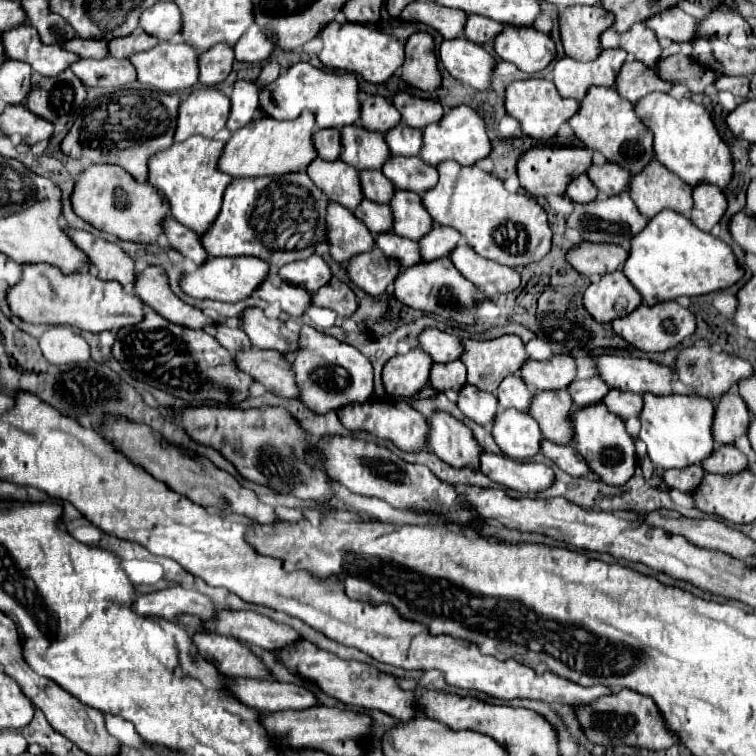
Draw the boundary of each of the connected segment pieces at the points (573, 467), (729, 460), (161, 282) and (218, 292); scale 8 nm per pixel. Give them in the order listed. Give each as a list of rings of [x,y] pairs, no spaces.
[[[542,441],[542,453],[572,477],[584,477],[586,473],[590,473],[582,455],[572,445],[556,445],[552,441]]]
[[[724,445],[718,451],[714,451],[712,457],[708,457],[702,467],[708,473],[718,473],[718,475],[736,475],[744,469],[748,469],[748,457],[740,453],[734,445]]]
[[[148,267],[144,273],[138,273],[138,279],[134,283],[136,295],[152,307],[156,313],[160,313],[164,319],[178,323],[182,327],[190,329],[204,329],[214,327],[216,321],[208,315],[204,315],[200,309],[186,305],[182,299],[178,299],[168,283],[168,275],[162,267]]]
[[[230,257],[230,259],[208,259],[194,273],[182,277],[182,289],[194,299],[212,299],[224,303],[238,303],[248,299],[270,273],[270,265],[264,259],[254,257]]]

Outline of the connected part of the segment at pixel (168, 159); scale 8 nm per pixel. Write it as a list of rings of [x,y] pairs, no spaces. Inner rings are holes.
[[[194,135],[154,155],[148,163],[150,169],[148,183],[168,197],[172,207],[172,217],[182,225],[190,227],[192,231],[196,231],[198,235],[204,235],[210,229],[210,223],[214,223],[214,219],[218,217],[224,189],[232,183],[230,175],[218,171],[218,155],[222,153],[224,145],[226,141]]]

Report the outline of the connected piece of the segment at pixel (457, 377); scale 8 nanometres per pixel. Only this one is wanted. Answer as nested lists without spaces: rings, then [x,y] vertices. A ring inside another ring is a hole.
[[[452,361],[446,365],[434,363],[432,367],[432,375],[430,375],[430,385],[444,393],[448,389],[460,391],[466,385],[466,367],[462,361]]]

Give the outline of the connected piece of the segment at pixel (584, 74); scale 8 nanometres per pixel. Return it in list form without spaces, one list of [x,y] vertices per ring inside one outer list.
[[[604,49],[592,63],[582,63],[570,57],[554,63],[554,85],[562,97],[584,99],[590,87],[614,87],[622,63],[628,59],[622,49]]]

